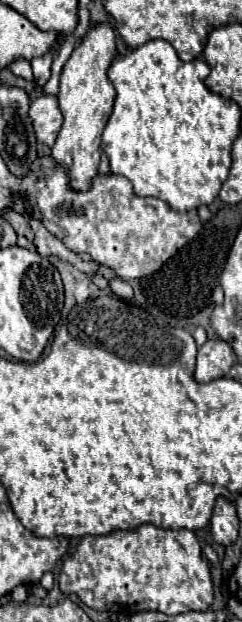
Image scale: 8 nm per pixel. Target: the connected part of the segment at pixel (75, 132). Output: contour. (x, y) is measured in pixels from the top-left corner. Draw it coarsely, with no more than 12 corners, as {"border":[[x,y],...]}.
{"border":[[95,24],[63,66],[51,156],[75,190],[97,176],[115,32]]}

